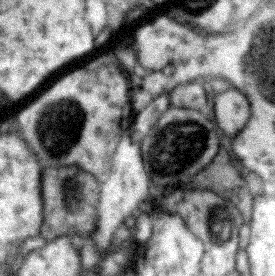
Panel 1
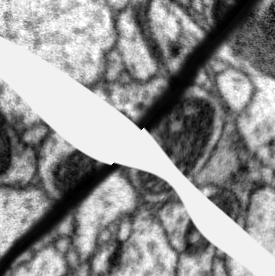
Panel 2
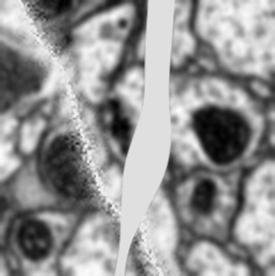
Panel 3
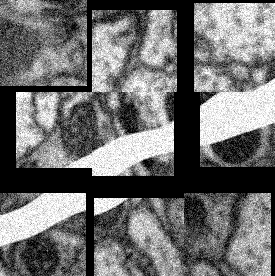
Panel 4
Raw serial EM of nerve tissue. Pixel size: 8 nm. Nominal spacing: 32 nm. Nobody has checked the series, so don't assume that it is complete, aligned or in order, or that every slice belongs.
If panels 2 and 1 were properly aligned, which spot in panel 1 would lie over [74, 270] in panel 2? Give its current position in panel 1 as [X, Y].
[87, 265]

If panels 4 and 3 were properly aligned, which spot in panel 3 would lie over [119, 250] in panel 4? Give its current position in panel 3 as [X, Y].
[107, 223]

